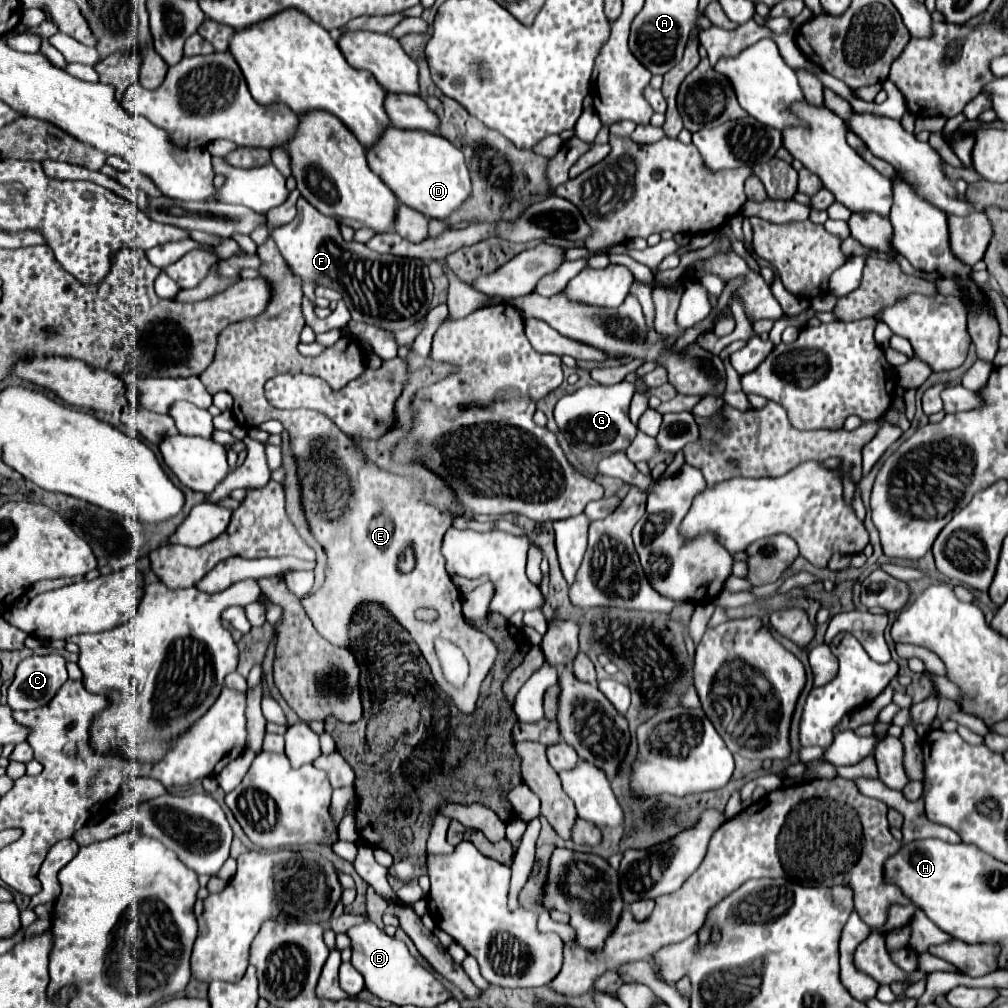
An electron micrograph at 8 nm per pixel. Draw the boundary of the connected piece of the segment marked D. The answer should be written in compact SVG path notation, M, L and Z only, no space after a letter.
M390 126L390 132L382 138L382 144L368 154L370 168L382 178L386 186L398 196L398 200L424 216L446 220L450 214L462 208L470 198L470 170L464 154L446 138L428 132L402 132Z

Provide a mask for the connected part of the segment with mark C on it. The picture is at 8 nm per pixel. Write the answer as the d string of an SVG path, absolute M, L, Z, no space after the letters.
M60 654L30 656L16 668L16 676L8 688L8 706L12 710L44 706L66 680L66 660Z

